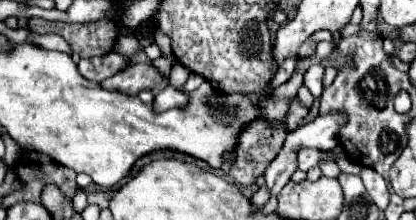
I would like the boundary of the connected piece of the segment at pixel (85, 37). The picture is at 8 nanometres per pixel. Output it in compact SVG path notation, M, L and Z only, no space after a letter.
M30 19L28 29L34 33L56 33L66 39L74 53L80 57L102 57L112 51L118 37L114 19L102 19L96 23L60 23L46 19Z

